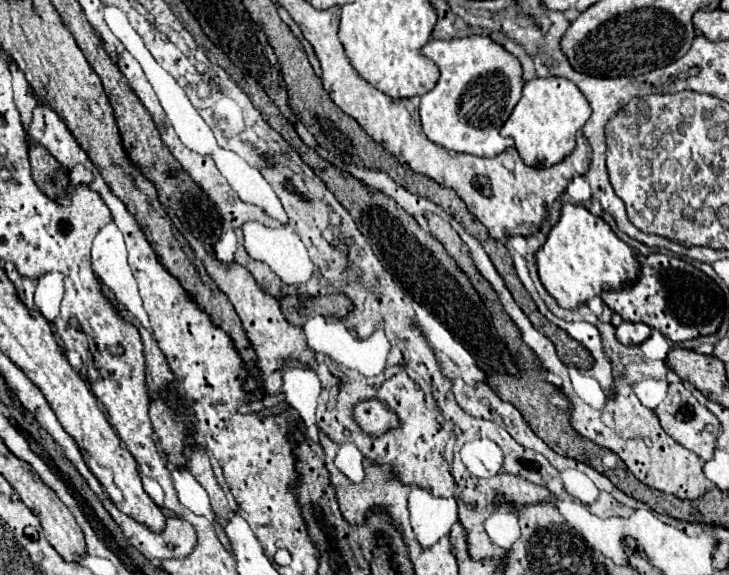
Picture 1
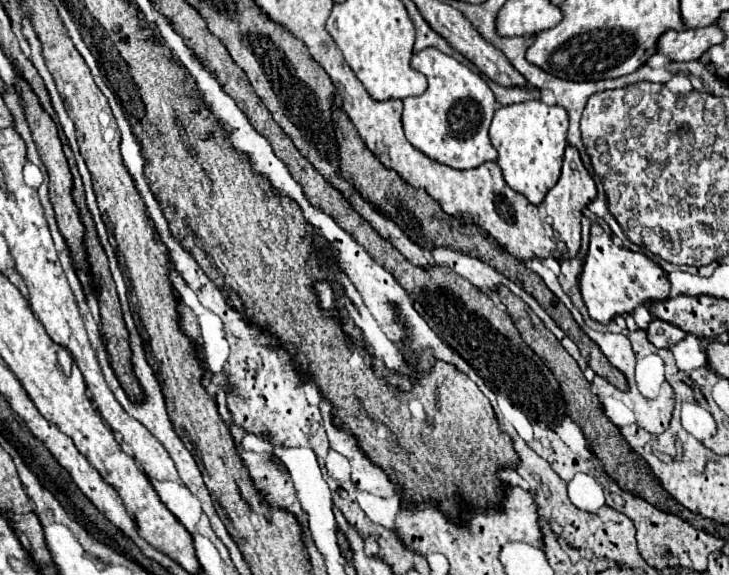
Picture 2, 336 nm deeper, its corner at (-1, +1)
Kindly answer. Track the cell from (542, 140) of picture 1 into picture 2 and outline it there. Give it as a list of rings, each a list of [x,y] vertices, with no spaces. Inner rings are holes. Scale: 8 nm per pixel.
[[[543,101],[499,107],[493,115],[489,139],[499,153],[497,165],[501,167],[503,179],[513,191],[527,197],[533,205],[539,205],[545,199],[547,191],[561,175],[561,157],[567,147],[567,123],[569,117],[563,107],[549,107]]]

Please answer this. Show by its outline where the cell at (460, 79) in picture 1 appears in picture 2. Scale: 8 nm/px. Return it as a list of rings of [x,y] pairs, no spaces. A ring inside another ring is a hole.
[[[427,47],[427,49],[415,53],[411,59],[411,67],[427,77],[429,87],[419,97],[403,99],[403,105],[405,105],[403,107],[403,129],[405,129],[405,137],[409,139],[409,143],[415,149],[419,149],[421,153],[425,153],[429,159],[443,163],[447,167],[453,167],[453,169],[475,169],[481,163],[495,161],[497,151],[493,149],[489,135],[487,135],[493,113],[495,113],[495,97],[493,97],[489,85],[477,73],[467,69],[463,63],[455,61],[453,57],[441,53],[435,47]]]

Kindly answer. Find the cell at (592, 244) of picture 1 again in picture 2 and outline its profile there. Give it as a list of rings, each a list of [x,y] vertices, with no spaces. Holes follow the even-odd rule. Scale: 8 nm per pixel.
[[[599,225],[591,227],[591,243],[589,253],[581,273],[581,295],[589,309],[591,319],[609,325],[617,315],[633,313],[641,305],[651,305],[655,301],[663,301],[669,297],[671,283],[667,273],[643,253],[635,253],[623,249],[613,243],[611,235],[607,235]]]

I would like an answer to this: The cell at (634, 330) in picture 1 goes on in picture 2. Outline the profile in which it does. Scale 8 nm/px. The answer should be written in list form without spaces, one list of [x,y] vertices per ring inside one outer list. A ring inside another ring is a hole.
[[[655,319],[651,321],[649,329],[647,329],[647,337],[655,347],[663,347],[663,349],[671,349],[673,345],[677,345],[679,341],[685,339],[685,331],[681,331],[677,325],[671,325],[667,321]]]

